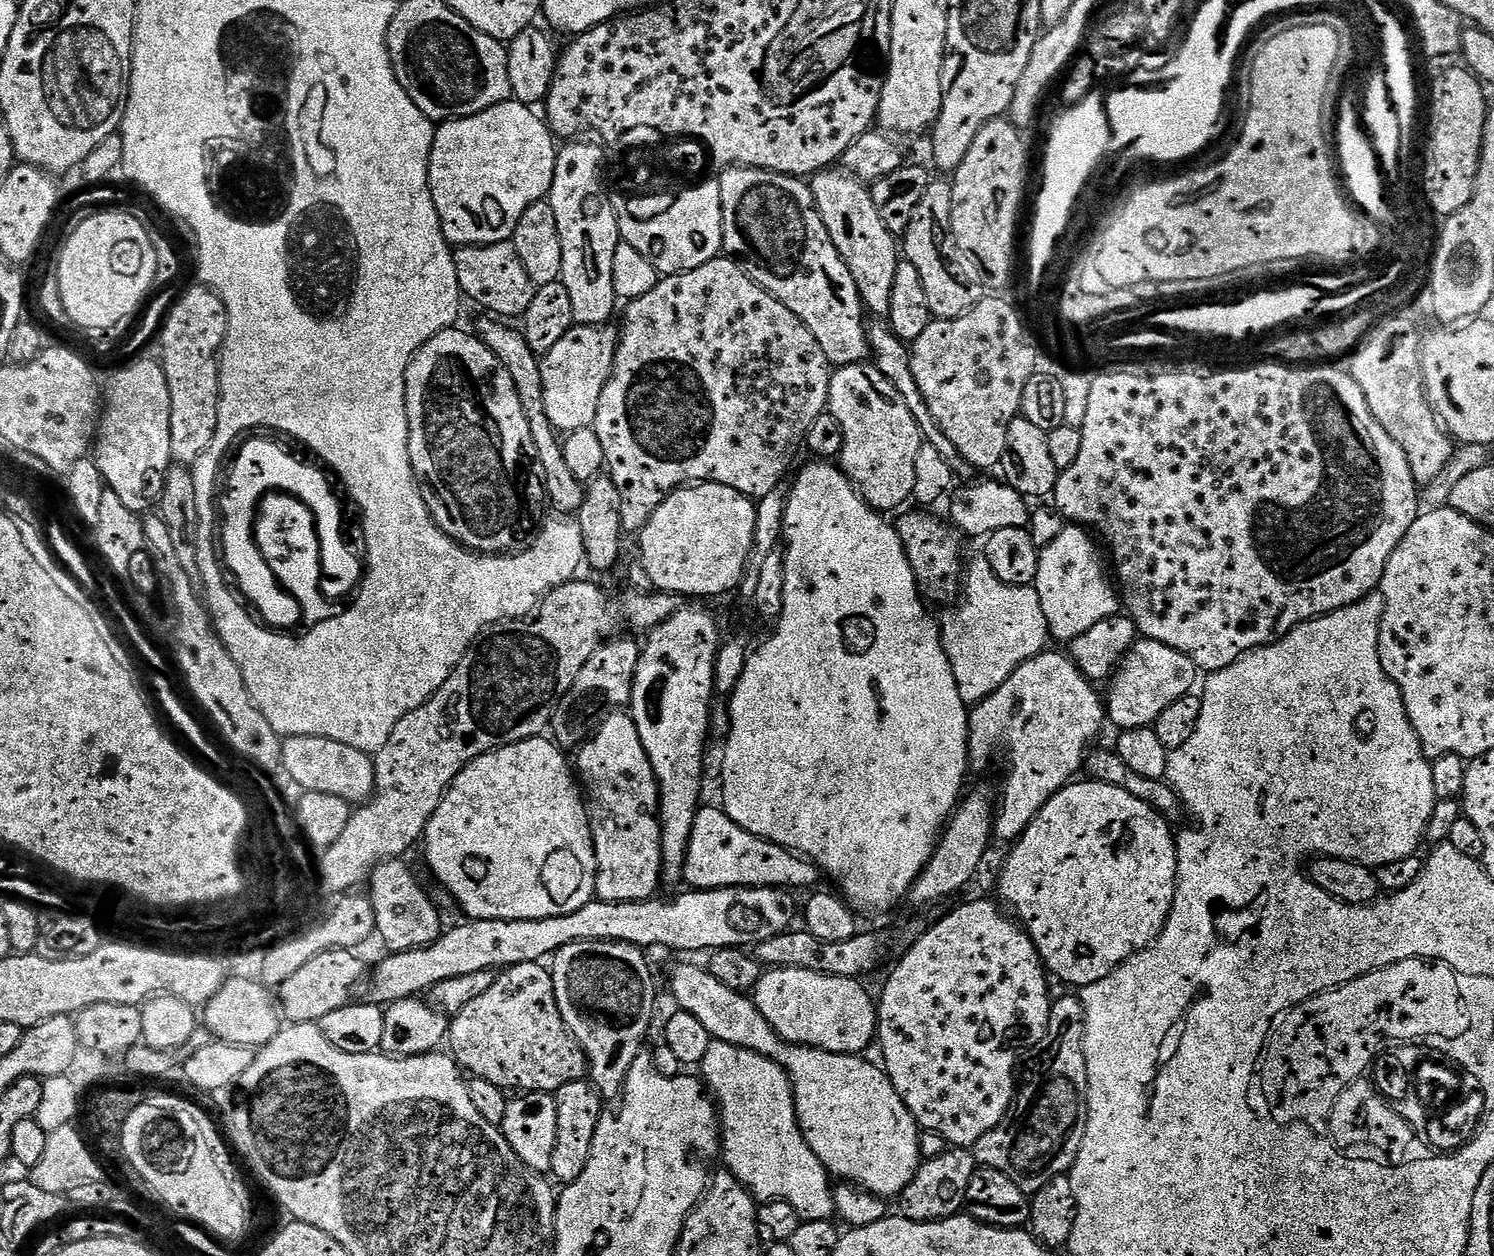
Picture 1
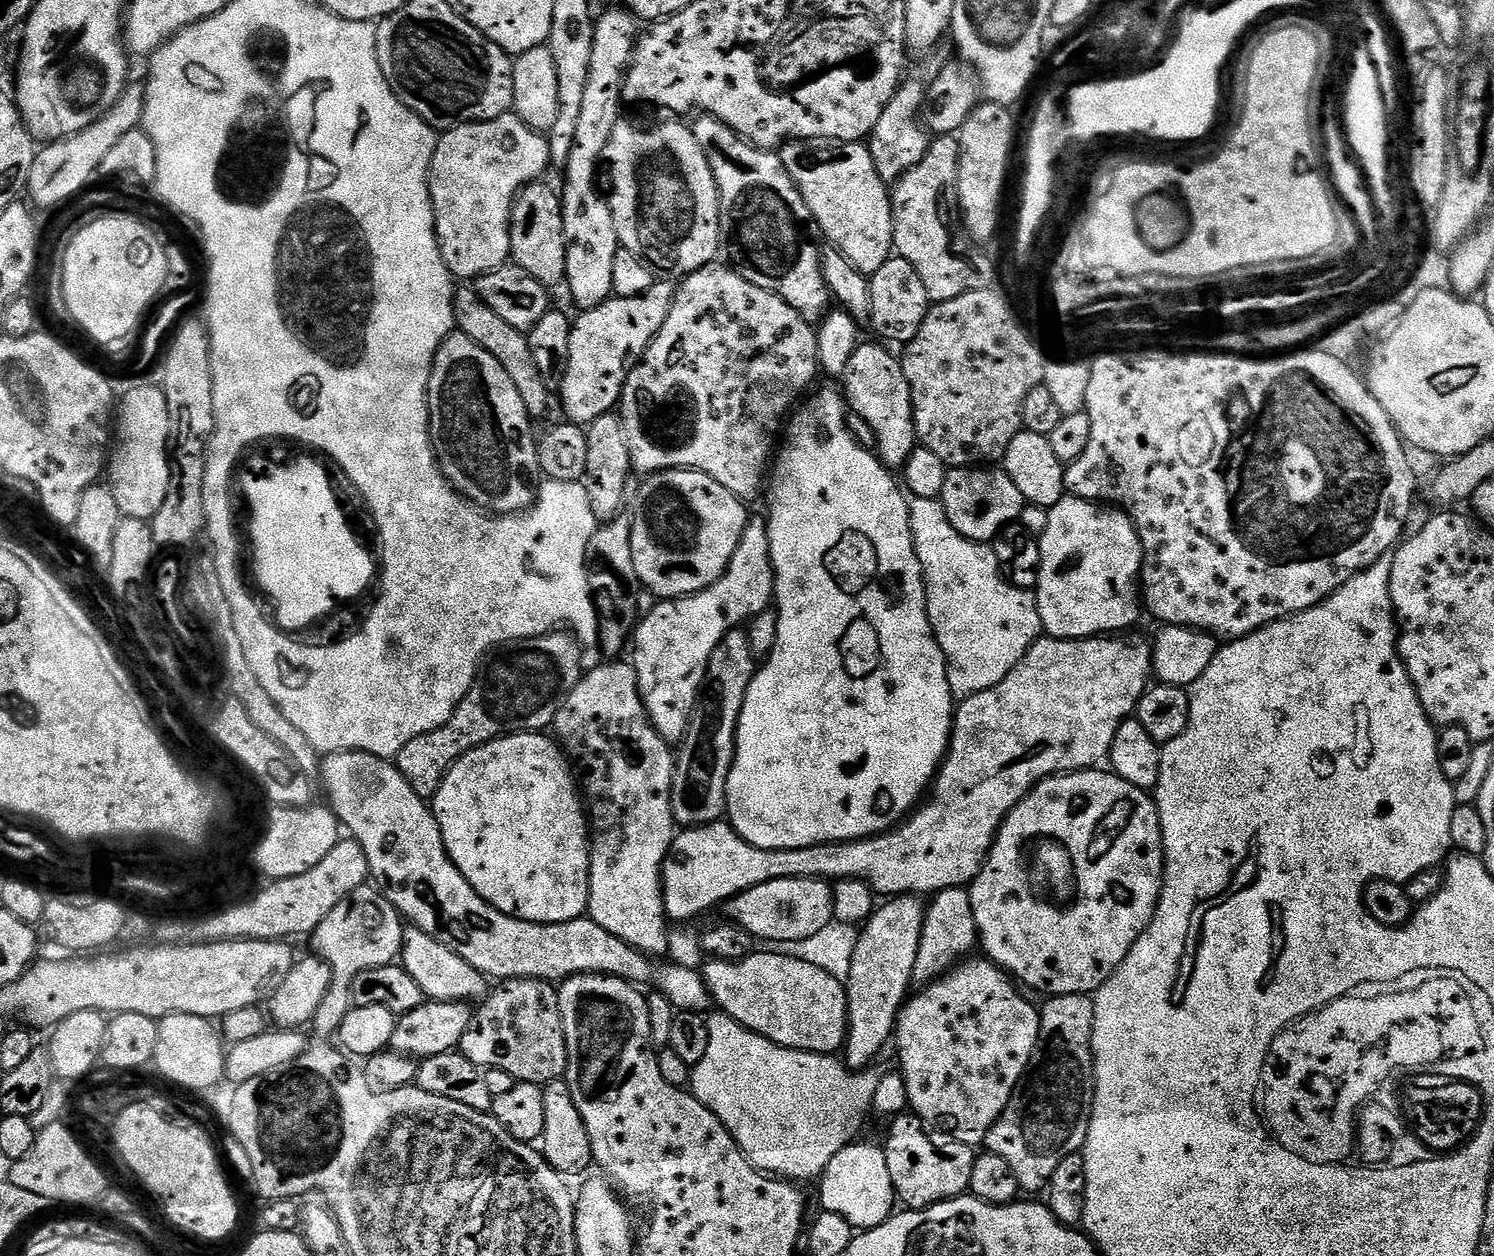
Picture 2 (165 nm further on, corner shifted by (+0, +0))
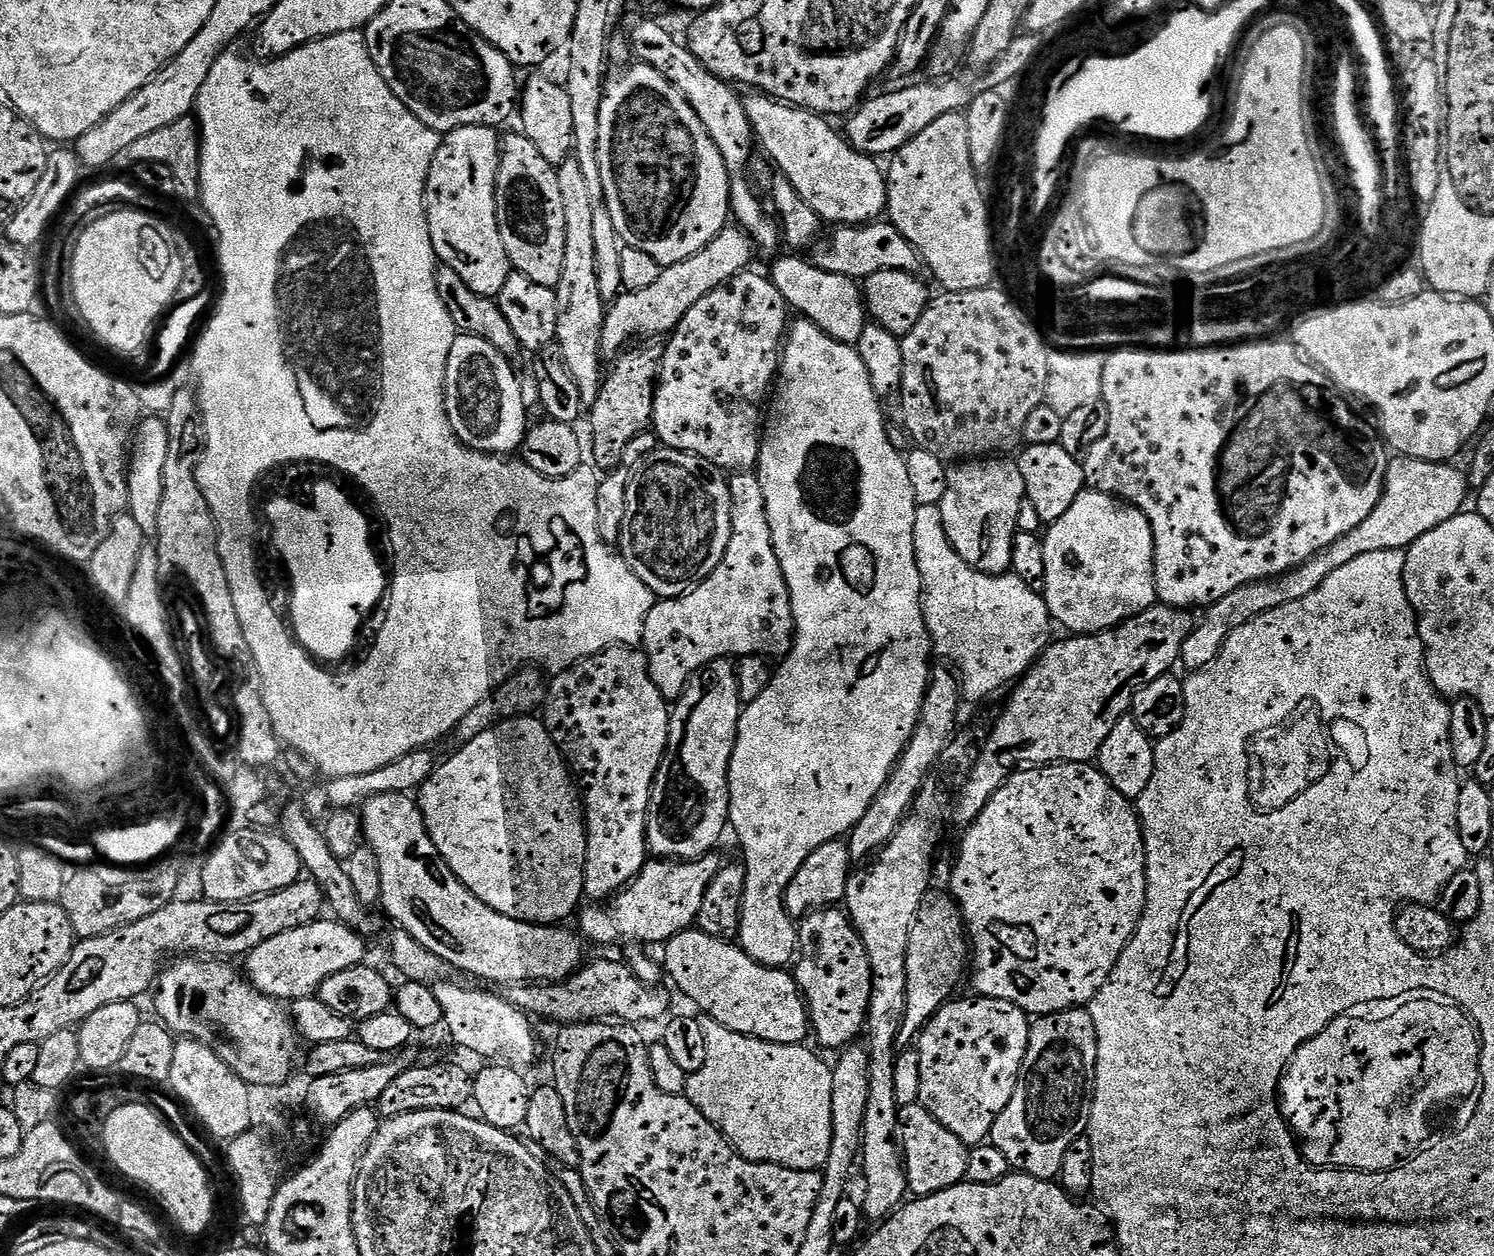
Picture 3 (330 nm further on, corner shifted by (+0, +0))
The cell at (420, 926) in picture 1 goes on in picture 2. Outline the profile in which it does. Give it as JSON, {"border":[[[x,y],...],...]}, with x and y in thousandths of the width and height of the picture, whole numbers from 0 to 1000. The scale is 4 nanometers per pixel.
{"border":[[[274,738],[271,741],[269,769],[274,775],[274,779],[280,782],[280,785],[287,796],[321,798],[328,789],[327,781],[320,772],[317,772],[315,766],[307,763],[304,756],[296,753],[296,750],[288,747],[288,744],[285,744],[282,739]]]}

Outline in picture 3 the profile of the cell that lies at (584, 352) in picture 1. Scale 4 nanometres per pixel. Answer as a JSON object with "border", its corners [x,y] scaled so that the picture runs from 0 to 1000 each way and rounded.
{"border":[[[485,180],[469,201],[453,210],[446,211],[442,216],[440,225],[437,225],[433,231],[418,232],[413,236],[412,239],[406,243],[404,249],[404,259],[403,260],[403,269],[402,270],[402,284],[407,285],[408,283],[408,285],[412,285],[414,283],[421,275],[428,271],[426,271],[428,268],[446,268],[450,262],[454,260],[454,256],[456,255],[459,247],[462,247],[462,244],[465,244],[465,240],[468,240],[469,237],[473,237],[473,234],[475,234],[475,231],[483,228],[487,223],[491,222],[494,217],[499,216],[503,211],[501,209],[503,207],[503,201],[505,201],[503,192],[501,190],[501,188],[495,181]]]}

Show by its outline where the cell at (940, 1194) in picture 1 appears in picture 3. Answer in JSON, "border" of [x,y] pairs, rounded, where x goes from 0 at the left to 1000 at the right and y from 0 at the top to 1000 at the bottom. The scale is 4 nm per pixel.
{"border":[[[618,878],[606,880],[602,883],[602,891],[605,893],[605,928],[608,932],[608,947],[611,953],[624,952],[640,943],[646,942],[648,935],[649,912],[641,906]]]}

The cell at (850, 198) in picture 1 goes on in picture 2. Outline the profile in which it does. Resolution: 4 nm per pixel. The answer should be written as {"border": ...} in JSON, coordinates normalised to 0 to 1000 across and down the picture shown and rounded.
{"border":[[[531,111],[524,115],[521,123],[542,164],[550,189],[569,205],[578,220],[583,221],[598,203],[598,180],[596,150],[588,139],[580,114]]]}

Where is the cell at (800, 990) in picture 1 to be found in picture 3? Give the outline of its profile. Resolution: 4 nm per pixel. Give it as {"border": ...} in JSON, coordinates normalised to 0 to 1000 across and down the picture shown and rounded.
{"border":[[[468,740],[455,742],[451,748],[444,752],[444,770],[446,777],[455,786],[458,793],[461,793],[472,807],[475,812],[479,812],[483,817],[494,823],[504,825],[519,831],[538,831],[542,825],[541,801],[535,784],[529,773],[525,771],[513,771],[499,760],[495,751],[481,748]]]}

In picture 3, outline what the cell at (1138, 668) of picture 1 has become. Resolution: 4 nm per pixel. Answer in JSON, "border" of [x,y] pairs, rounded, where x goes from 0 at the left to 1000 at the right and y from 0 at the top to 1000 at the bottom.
{"border":[[[932,362],[929,367],[929,377],[926,385],[926,393],[920,403],[917,412],[908,419],[896,432],[893,432],[866,454],[858,459],[852,459],[851,462],[840,462],[834,467],[829,467],[829,470],[821,473],[815,479],[805,485],[806,490],[800,494],[798,504],[790,518],[789,528],[795,531],[796,536],[804,535],[810,527],[817,523],[818,514],[829,498],[834,498],[839,491],[847,489],[855,482],[861,482],[869,476],[874,476],[874,473],[880,473],[893,454],[901,451],[901,447],[906,447],[912,441],[920,441],[920,438],[942,437],[946,431],[952,428],[960,419],[965,419],[965,416],[971,416],[977,408],[981,407],[984,393],[984,383],[979,375],[977,376],[972,368],[960,366],[947,366],[943,363]]]}

